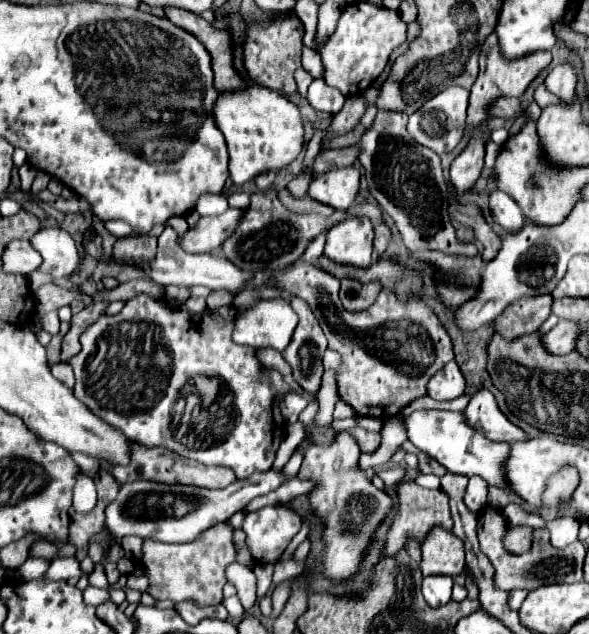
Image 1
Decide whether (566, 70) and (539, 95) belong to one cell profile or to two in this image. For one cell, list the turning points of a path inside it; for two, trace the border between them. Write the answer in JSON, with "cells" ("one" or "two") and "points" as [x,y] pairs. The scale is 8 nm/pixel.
{"cells":"two","points":[[544,83],[545,87],[552,94],[555,94],[558,98],[560,98],[560,100],[563,100],[564,102]]}

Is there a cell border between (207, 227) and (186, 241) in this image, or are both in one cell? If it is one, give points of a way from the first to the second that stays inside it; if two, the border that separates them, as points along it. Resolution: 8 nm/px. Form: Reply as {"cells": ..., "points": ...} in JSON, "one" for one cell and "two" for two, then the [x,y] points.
{"cells":"one","points":[[197,237]]}

